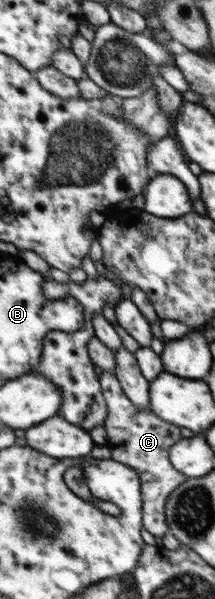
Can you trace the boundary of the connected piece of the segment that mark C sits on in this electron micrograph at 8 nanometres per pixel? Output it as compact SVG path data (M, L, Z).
M104 371L99 382L107 405L107 418L103 421L103 427L107 433L106 445L111 450L111 459L137 471L141 483L143 527L155 538L164 537L169 531L165 516L166 500L187 479L171 464L169 458L169 449L183 438L180 428L160 419L150 409L136 407L114 374Z

